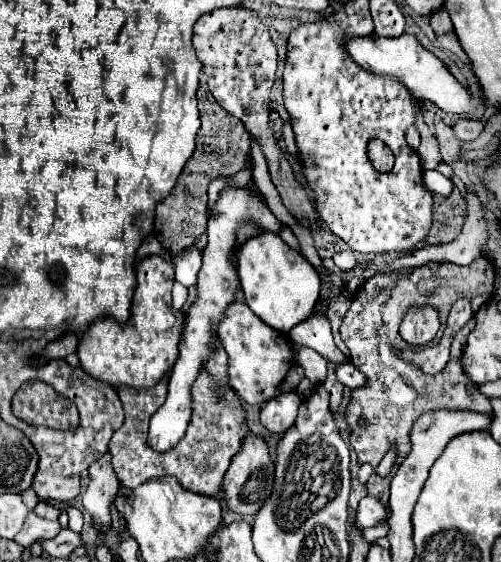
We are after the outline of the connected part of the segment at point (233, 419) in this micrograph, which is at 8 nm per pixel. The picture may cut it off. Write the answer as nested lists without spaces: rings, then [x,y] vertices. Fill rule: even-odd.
[[[206,371],[200,373],[192,387],[192,421],[188,425],[186,437],[168,453],[156,453],[148,447],[147,437],[149,422],[152,415],[162,407],[166,399],[166,385],[168,375],[162,383],[156,387],[144,391],[144,389],[130,389],[120,387],[120,397],[124,403],[126,421],[124,425],[114,433],[110,441],[110,453],[112,453],[112,469],[116,469],[116,477],[122,487],[134,489],[150,479],[158,477],[176,477],[180,485],[192,493],[214,497],[220,491],[224,473],[232,461],[232,457],[238,453],[240,443],[244,439],[244,411],[240,407],[240,401],[236,399],[234,391],[226,391],[224,395],[216,397],[214,393],[214,381]]]

